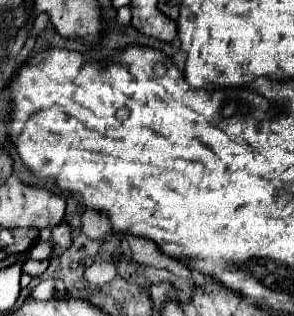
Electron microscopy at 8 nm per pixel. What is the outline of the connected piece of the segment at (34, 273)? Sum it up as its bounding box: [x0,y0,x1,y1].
[21,258,49,278]

